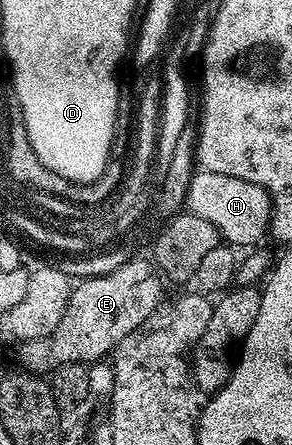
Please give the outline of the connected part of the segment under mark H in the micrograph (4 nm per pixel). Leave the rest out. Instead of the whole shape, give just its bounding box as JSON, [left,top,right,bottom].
[186,171,272,247]

